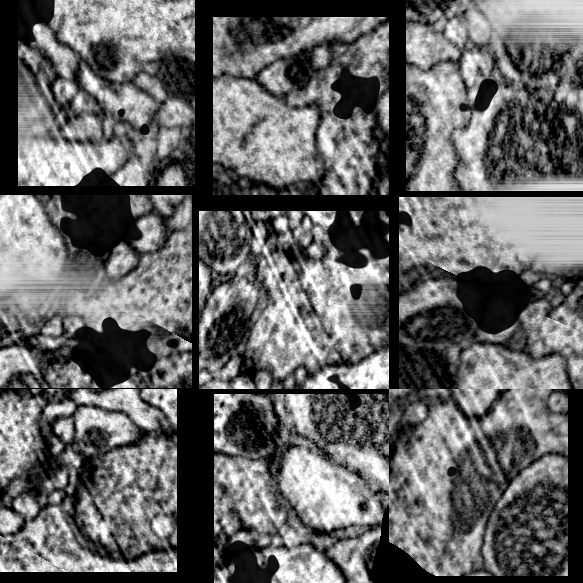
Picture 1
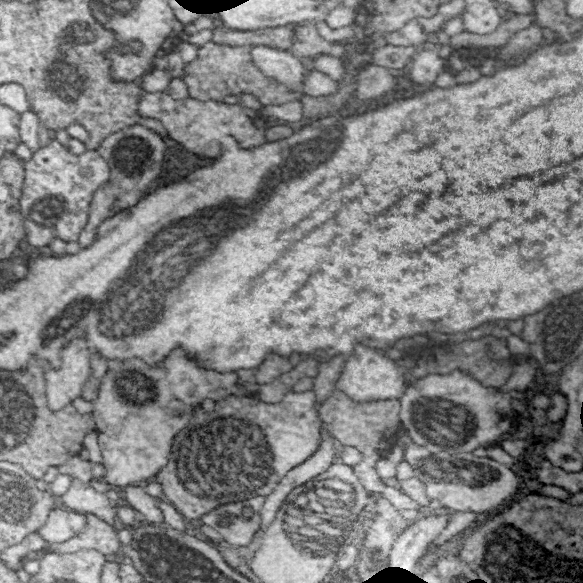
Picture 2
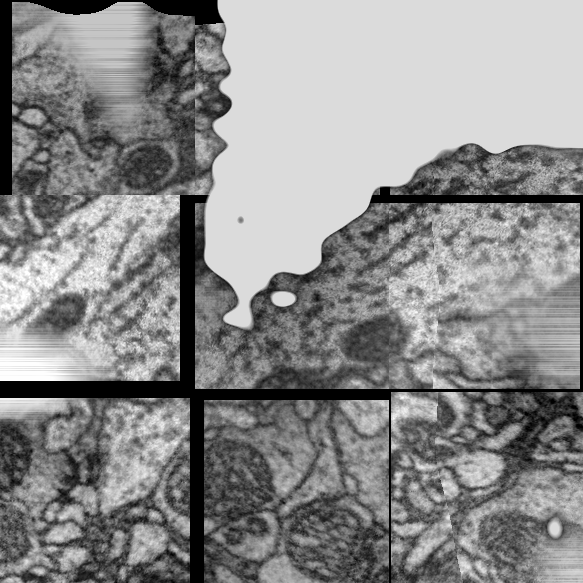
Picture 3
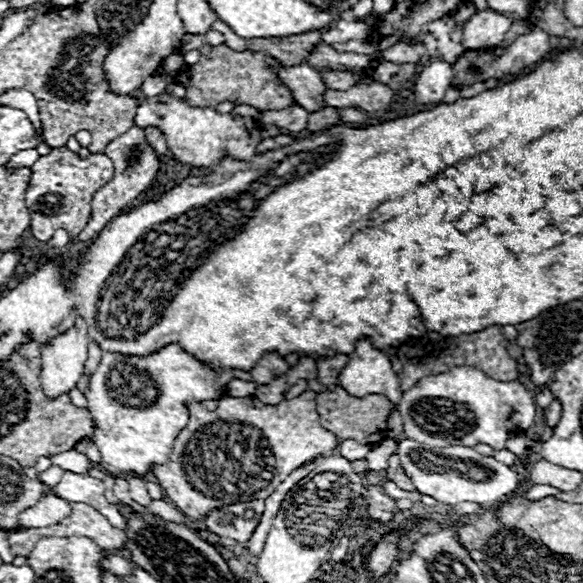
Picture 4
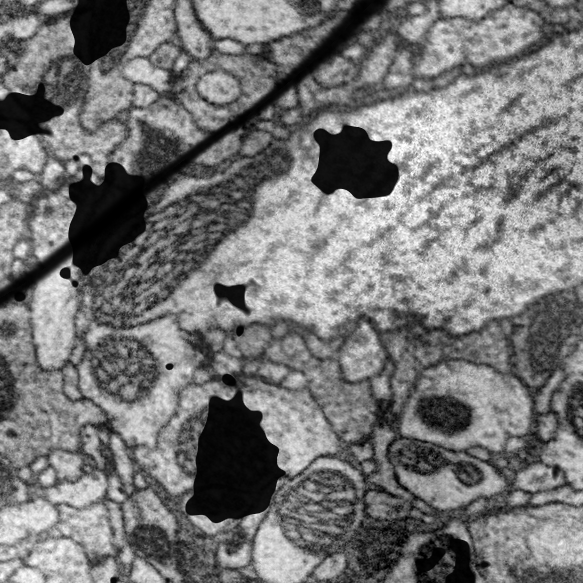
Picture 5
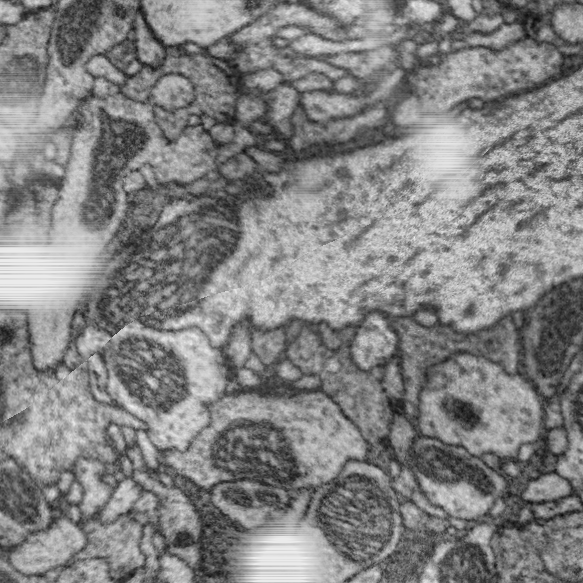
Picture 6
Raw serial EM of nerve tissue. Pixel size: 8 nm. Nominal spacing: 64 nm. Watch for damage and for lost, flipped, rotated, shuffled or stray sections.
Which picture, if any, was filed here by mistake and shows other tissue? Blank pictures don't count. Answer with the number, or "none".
1

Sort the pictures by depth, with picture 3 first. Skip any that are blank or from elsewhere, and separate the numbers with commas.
3, 2, 4, 5, 6

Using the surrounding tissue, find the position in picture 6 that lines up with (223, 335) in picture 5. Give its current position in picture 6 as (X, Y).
(247, 352)

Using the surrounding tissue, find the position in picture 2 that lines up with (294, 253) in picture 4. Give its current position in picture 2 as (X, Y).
(301, 253)

